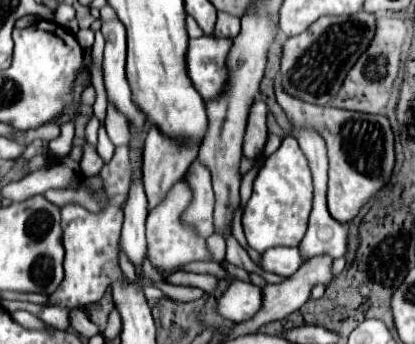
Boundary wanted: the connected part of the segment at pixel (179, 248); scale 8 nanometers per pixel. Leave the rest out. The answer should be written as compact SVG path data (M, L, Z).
M179 181L173 185L169 195L163 199L163 203L159 203L147 217L147 257L153 267L165 269L167 273L191 261L211 261L209 251L205 247L205 239L197 237L197 233L189 225L181 223L179 219L185 207L189 205L189 201L191 201L191 193L187 189L187 183Z

